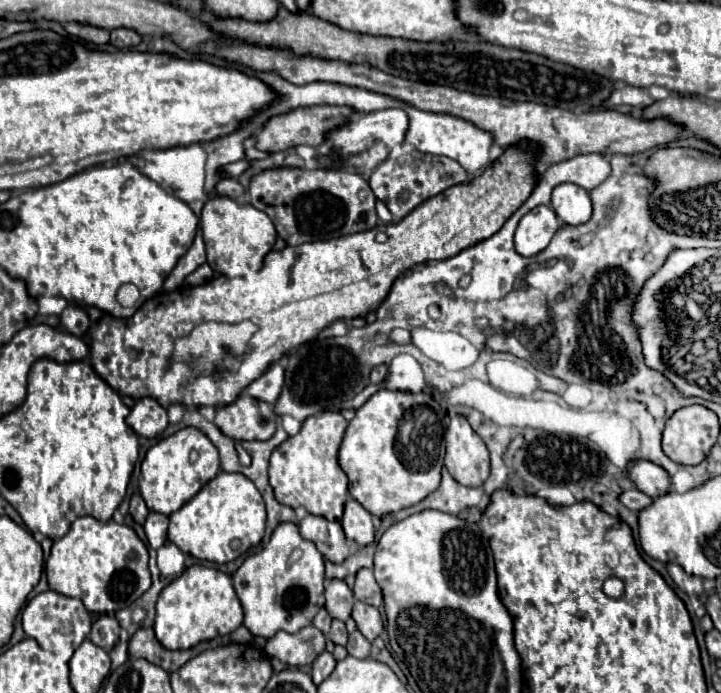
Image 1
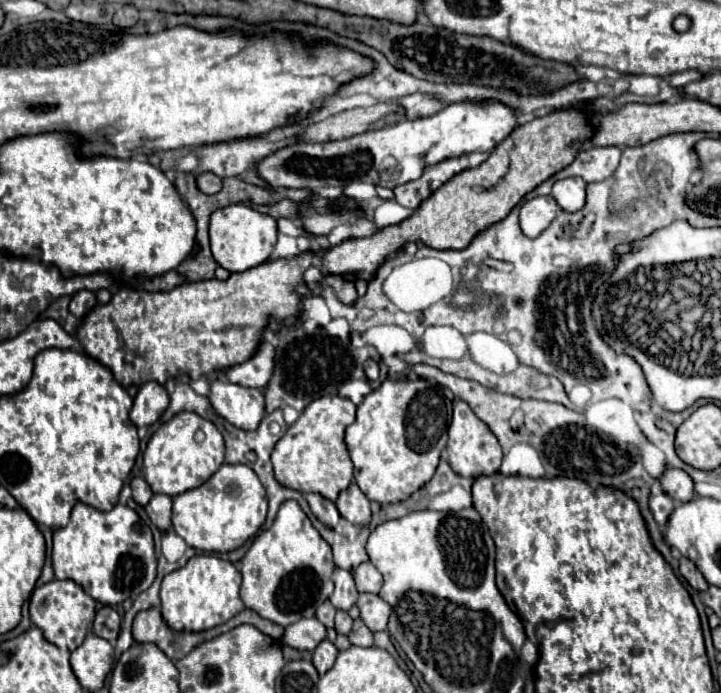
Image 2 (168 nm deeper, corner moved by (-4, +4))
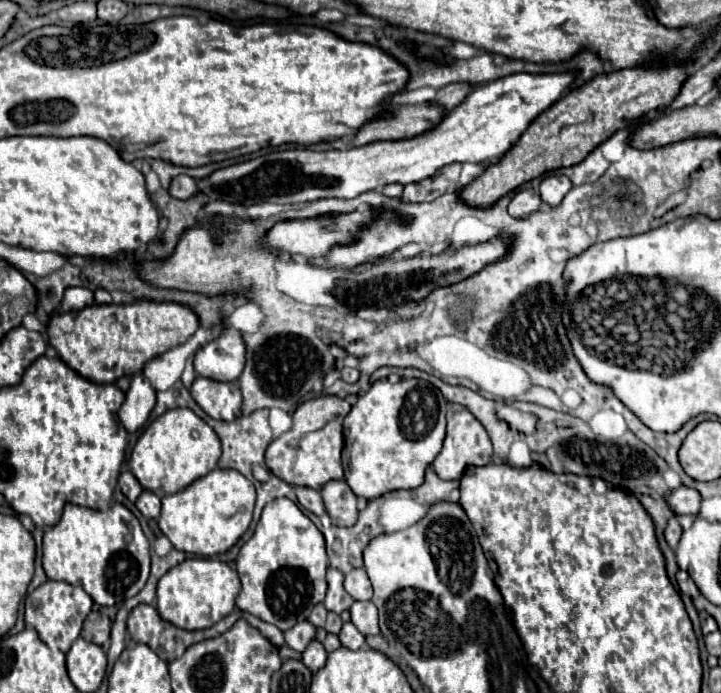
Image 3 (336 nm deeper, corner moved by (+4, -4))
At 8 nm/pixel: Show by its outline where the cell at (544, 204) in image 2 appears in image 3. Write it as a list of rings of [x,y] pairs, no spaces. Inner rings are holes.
[[[521,190],[513,196],[509,204],[509,214],[517,220],[529,218],[533,212],[537,212],[541,206],[541,196],[535,190]]]

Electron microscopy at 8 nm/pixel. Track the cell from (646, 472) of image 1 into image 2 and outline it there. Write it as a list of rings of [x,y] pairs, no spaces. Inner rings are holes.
[[[677,468],[665,470],[665,474],[661,476],[661,486],[677,502],[685,502],[695,496],[695,488],[693,488],[695,482],[691,480],[691,476],[687,472],[677,470]]]

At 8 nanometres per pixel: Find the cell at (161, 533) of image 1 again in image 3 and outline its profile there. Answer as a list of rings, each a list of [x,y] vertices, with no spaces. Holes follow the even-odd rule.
[[[145,490],[145,492],[137,498],[135,506],[137,506],[137,510],[139,510],[147,520],[153,520],[153,518],[157,520],[159,514],[161,514],[161,500],[159,500],[153,492],[149,492],[149,490]]]

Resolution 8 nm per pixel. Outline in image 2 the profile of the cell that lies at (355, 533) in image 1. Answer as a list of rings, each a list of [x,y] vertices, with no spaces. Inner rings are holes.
[[[351,482],[349,488],[345,488],[343,492],[339,492],[335,506],[337,506],[339,514],[355,526],[367,526],[371,520],[369,498],[359,490],[359,486],[355,482]]]

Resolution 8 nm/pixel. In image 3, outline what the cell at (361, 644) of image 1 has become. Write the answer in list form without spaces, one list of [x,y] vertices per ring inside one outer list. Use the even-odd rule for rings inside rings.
[[[351,622],[343,624],[343,630],[341,630],[341,634],[339,634],[339,640],[341,640],[341,644],[343,644],[345,648],[349,648],[349,650],[359,650],[359,648],[365,646],[365,636],[363,636]]]

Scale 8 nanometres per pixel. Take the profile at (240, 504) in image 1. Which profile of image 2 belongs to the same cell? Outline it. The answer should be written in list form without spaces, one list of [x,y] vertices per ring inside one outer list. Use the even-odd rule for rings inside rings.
[[[223,464],[205,484],[173,498],[173,530],[191,546],[205,552],[241,548],[265,522],[267,496],[257,474],[245,464]]]

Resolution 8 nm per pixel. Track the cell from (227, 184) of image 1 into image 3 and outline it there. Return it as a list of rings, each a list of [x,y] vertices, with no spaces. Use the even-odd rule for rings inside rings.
[[[177,176],[171,186],[169,186],[169,192],[173,198],[179,198],[179,200],[189,200],[191,196],[195,196],[199,192],[197,188],[197,180],[191,178],[191,176]]]

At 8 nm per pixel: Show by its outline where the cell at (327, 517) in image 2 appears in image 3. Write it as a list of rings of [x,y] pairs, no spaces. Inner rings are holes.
[[[295,488],[295,494],[297,494],[297,500],[303,508],[307,508],[309,512],[317,514],[317,516],[323,516],[325,514],[325,506],[323,506],[323,498],[317,490],[311,490],[311,488]]]

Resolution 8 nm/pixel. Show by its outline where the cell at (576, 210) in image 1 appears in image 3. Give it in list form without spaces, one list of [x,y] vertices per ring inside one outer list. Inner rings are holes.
[[[547,176],[541,182],[541,200],[549,206],[559,206],[571,188],[573,184],[567,176]]]

